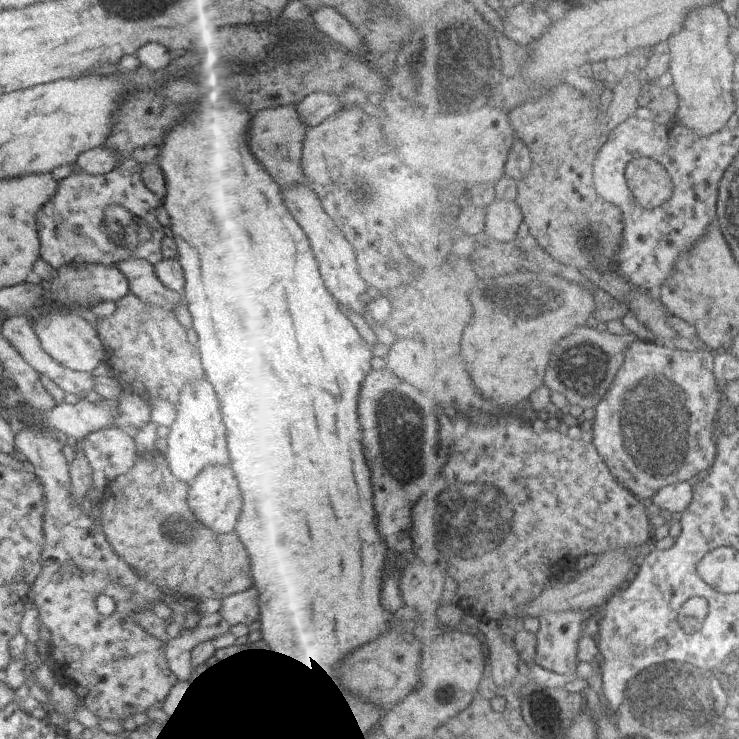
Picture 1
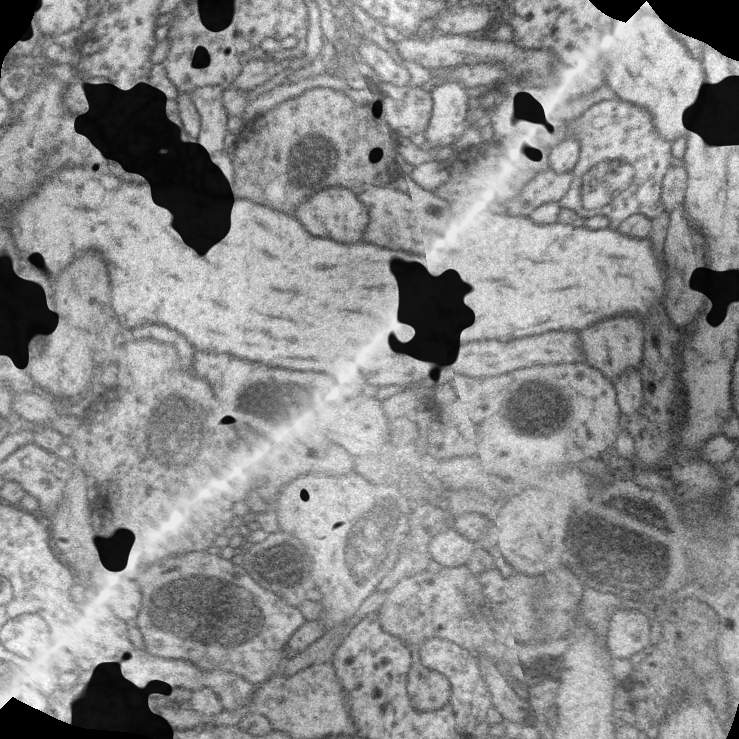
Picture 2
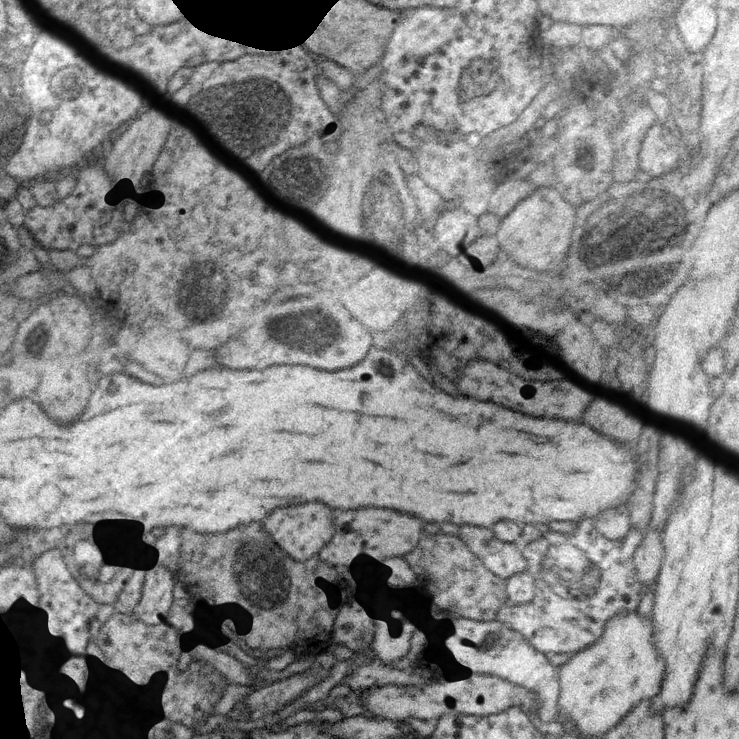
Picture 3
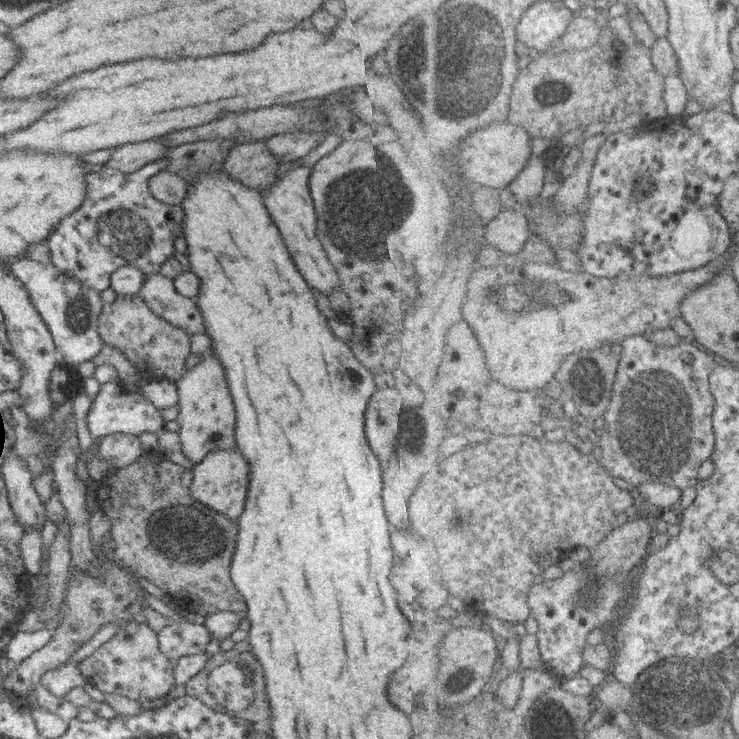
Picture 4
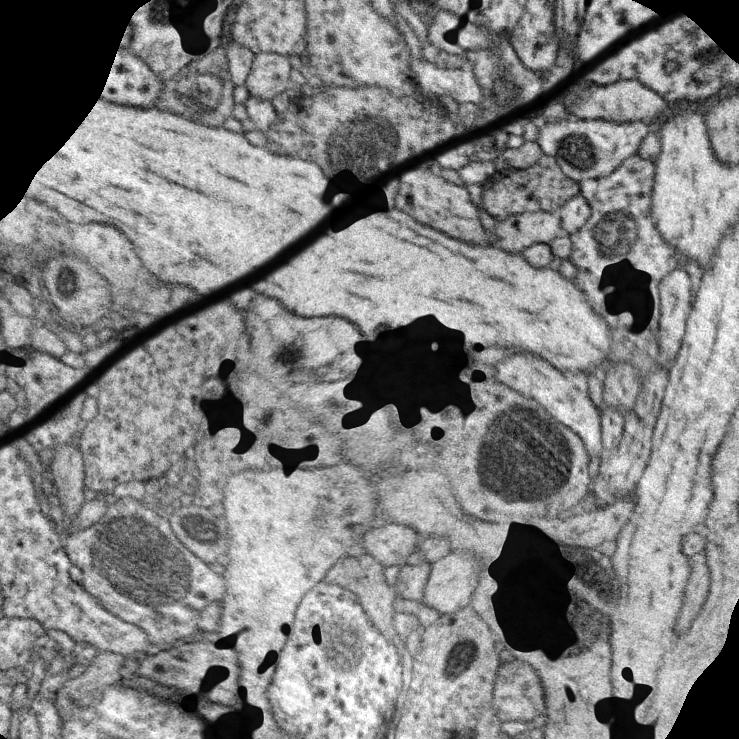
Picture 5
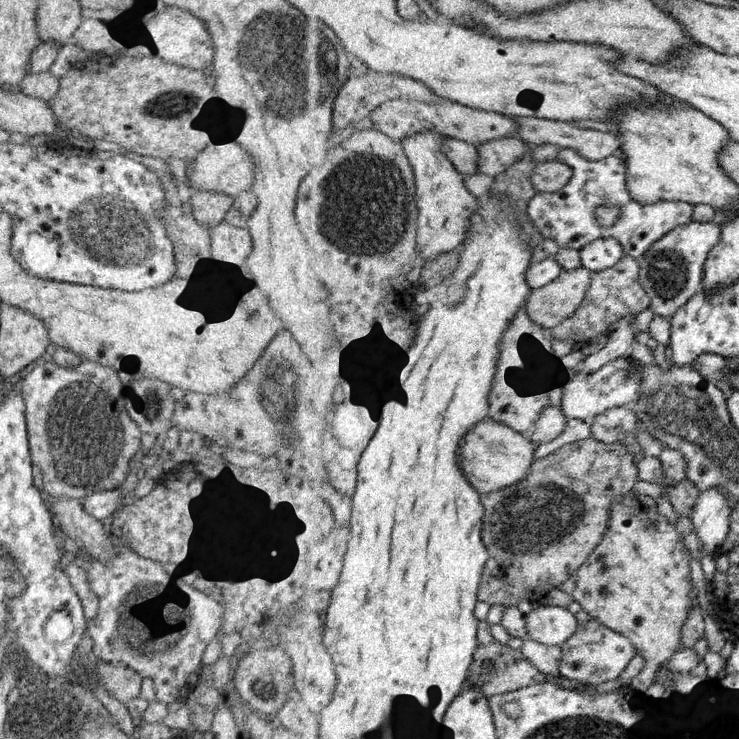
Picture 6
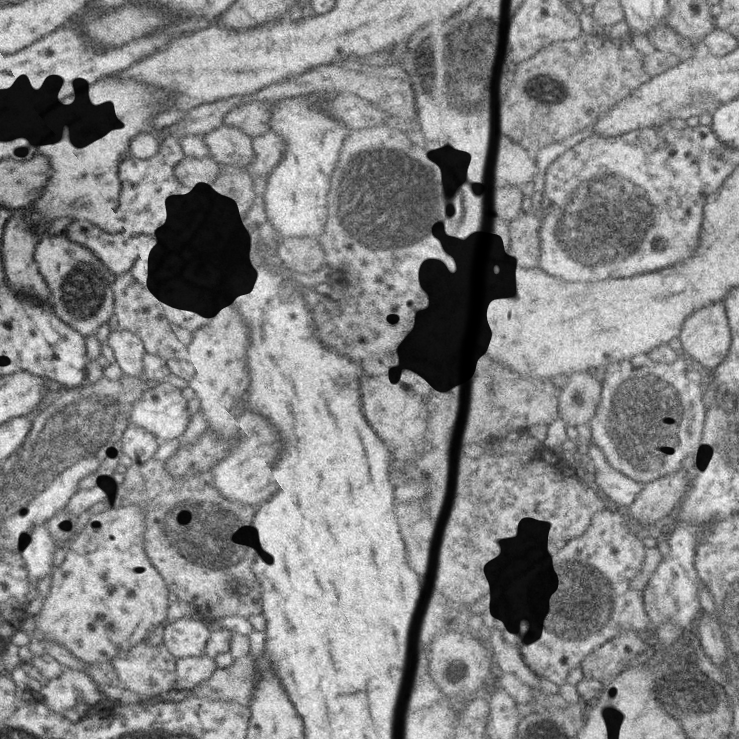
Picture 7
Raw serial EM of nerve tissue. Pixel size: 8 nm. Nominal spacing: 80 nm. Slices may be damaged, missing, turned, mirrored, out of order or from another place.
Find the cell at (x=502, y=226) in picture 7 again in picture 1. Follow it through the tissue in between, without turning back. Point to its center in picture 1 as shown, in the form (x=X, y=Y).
(x=504, y=218)

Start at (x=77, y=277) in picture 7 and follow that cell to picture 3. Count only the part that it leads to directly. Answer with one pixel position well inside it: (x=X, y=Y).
(x=485, y=646)

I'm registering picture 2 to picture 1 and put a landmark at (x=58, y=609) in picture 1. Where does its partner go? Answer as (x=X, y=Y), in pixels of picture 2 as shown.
(x=289, y=4)

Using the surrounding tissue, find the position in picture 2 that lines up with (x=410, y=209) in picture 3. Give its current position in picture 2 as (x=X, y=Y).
(x=393, y=557)

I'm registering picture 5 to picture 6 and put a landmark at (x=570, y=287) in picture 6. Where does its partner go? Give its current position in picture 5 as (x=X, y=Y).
(x=531, y=227)

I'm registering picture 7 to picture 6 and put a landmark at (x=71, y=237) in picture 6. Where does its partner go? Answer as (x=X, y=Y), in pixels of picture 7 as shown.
(x=643, y=225)

